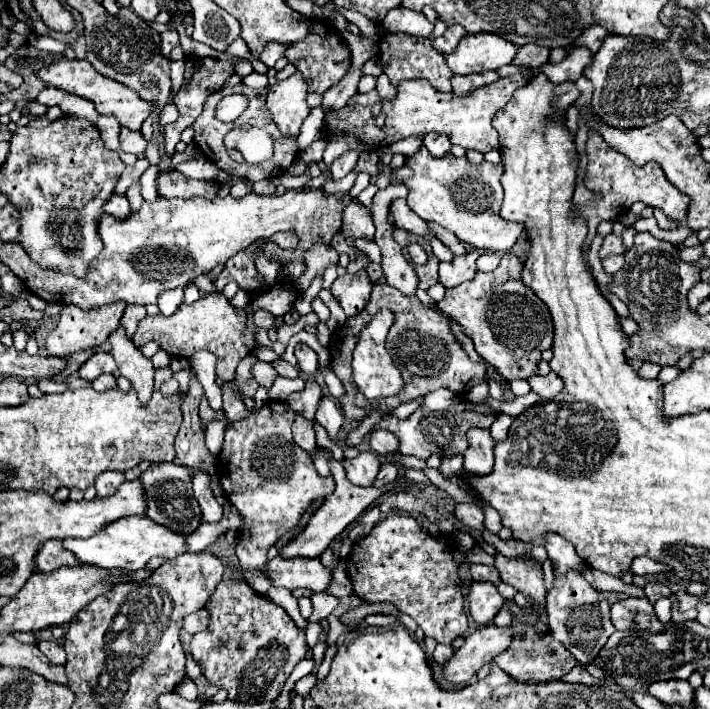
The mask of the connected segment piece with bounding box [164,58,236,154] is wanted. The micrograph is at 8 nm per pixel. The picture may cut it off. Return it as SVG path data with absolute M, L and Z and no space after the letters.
M200 58L200 60L202 60L200 64L186 64L184 84L182 84L180 92L174 96L174 104L178 108L180 116L178 116L176 122L164 126L164 148L166 148L168 154L174 154L174 146L180 142L182 130L188 128L188 126L192 126L194 120L200 116L206 96L212 94L212 92L216 92L216 90L220 90L226 84L226 80L236 72L234 70L236 62L232 62L232 60L210 60L210 58Z

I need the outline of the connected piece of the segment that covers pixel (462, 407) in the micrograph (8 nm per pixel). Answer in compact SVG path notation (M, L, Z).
M458 402L442 412L432 412L432 410L426 410L424 406L420 406L408 420L398 420L396 416L388 414L374 428L390 430L400 440L400 452L404 456L416 456L420 460L428 460L432 454L440 454L440 456L464 454L464 450L468 448L468 440L466 440L468 428L472 428L472 426L490 428L494 420L496 420L496 412L490 406Z

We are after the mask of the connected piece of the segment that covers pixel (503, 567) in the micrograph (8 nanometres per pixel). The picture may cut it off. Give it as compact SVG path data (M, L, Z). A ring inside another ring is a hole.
M502 554L494 556L494 566L500 572L500 578L514 586L518 592L532 596L534 606L532 610L538 616L544 616L544 604L546 604L546 590L544 590L544 574L542 568L536 566L532 560L508 560Z

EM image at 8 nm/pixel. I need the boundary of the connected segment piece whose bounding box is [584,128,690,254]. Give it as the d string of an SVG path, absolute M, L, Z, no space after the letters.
M590 128L588 130L588 142L586 142L586 156L588 156L588 168L586 168L586 174L584 174L584 186L594 190L594 192L602 192L602 200L596 202L590 210L588 210L588 236L586 236L586 246L584 246L584 254L588 252L590 248L590 242L594 238L594 232L596 232L596 226L602 222L602 220L612 220L612 218L618 218L622 214L626 214L630 210L630 206L636 202L636 200L642 200L646 206L652 206L652 208L660 208L668 218L680 222L684 220L684 214L688 210L688 202L690 198L686 194L682 194L676 186L672 186L668 182L668 178L664 176L660 164L656 162L648 162L644 164L642 168L638 168L628 156L620 154L618 150L614 150L612 146L608 146L604 142L604 138L594 130Z

